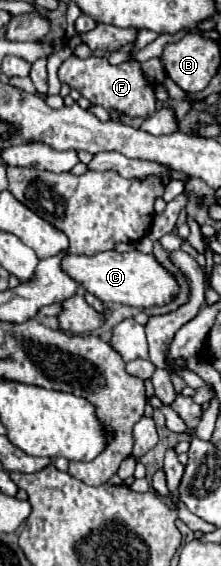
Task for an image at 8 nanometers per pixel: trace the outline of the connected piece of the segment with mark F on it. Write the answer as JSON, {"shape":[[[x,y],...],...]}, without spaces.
{"shape":[[[71,56],[59,66],[59,80],[61,84],[67,84],[69,88],[75,88],[83,98],[87,98],[93,104],[99,104],[103,108],[115,108],[121,114],[127,116],[149,116],[155,112],[155,90],[145,80],[141,64],[139,62],[123,62],[117,66],[111,66],[107,58],[77,58]]]}

